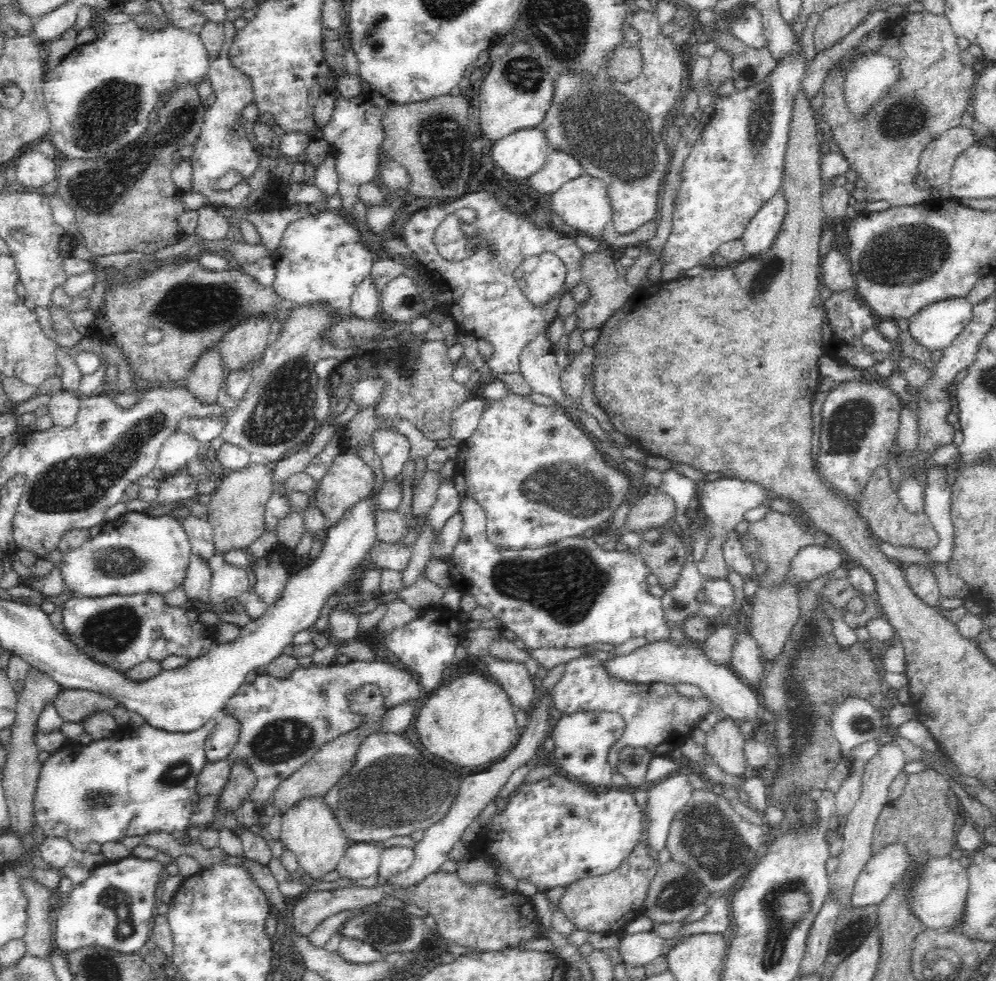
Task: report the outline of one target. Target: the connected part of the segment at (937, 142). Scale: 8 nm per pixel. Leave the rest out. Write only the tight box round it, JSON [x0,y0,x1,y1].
[918,125,979,189]

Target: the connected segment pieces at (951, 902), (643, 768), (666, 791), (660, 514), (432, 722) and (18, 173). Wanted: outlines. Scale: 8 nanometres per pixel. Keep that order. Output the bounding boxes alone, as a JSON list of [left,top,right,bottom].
[[848,843,969,932],[614,746,653,790],[644,772,694,855],[624,488,676,532],[416,674,520,766],[14,150,58,188]]

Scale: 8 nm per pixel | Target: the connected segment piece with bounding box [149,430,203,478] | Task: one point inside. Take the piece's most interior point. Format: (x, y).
(179, 448)

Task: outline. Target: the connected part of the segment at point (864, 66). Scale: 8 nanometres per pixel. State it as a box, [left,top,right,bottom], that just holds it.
[844,56,901,119]

